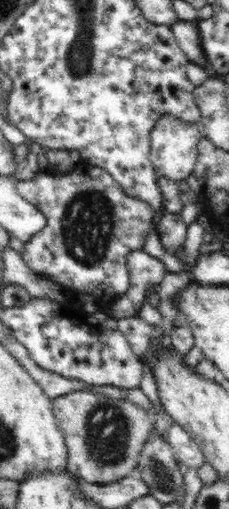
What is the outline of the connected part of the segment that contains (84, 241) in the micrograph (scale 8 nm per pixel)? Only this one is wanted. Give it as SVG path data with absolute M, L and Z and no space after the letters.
M77 159L72 172L38 171L30 180L18 181L18 193L30 202L45 218L46 226L22 246L21 257L28 269L48 278L73 293L90 293L96 297L102 312L109 312L111 300L128 292L130 275L126 256L143 251L146 237L156 221L156 213L146 200L139 200L122 191L114 177L104 168Z

